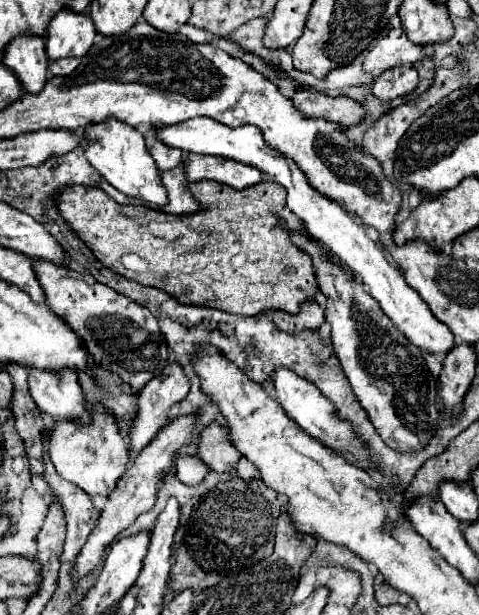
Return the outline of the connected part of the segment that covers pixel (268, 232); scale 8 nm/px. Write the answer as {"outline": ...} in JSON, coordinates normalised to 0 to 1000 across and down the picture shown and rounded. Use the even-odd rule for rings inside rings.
{"outline":[[[413,294],[397,298],[397,307],[422,333],[422,343],[401,350],[355,350],[309,337],[246,333],[213,307],[167,301],[134,307],[134,317],[125,317],[117,330],[125,350],[163,379],[180,402],[188,402],[213,431],[292,463],[347,473],[380,496],[422,496],[484,512],[530,515],[555,509],[559,502],[618,512],[630,493],[656,489],[668,470],[660,460],[651,418],[605,392],[605,376],[635,379],[639,369],[618,350],[610,350],[610,343],[601,343],[593,304],[551,294],[534,304],[497,311],[451,294]],[[585,359],[597,363],[597,372],[585,369]]]}

